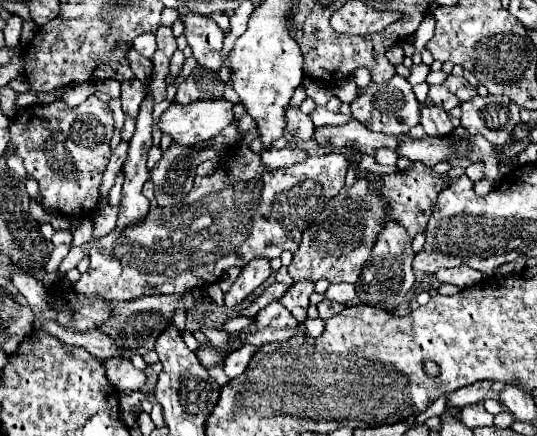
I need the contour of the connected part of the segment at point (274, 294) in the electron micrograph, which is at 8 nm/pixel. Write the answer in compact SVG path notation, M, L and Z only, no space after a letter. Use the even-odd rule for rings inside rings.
M274 282L274 284L270 284L264 292L262 292L262 296L258 296L248 308L244 308L242 312L240 312L240 316L244 316L244 318L252 318L260 308L264 308L264 306L268 306L270 302L274 302L274 300L280 300L282 296L284 296L284 292L288 290L288 286L286 284L280 284L280 282Z

